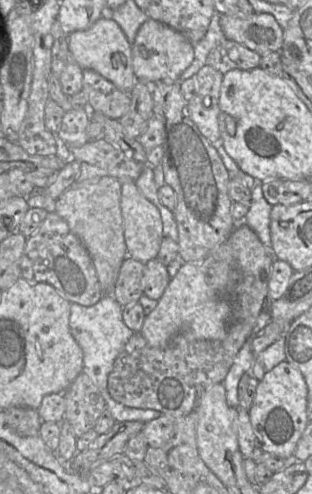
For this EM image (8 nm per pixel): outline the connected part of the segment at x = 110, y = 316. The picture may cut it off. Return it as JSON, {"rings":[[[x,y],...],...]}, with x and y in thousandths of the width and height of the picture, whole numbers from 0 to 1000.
{"rings":[[[330,597],[295,619],[228,613],[224,626],[224,670],[266,713],[263,755],[276,757],[314,783],[340,814],[343,830],[365,850],[372,854],[449,852],[465,858],[506,846],[516,840],[513,834],[490,828],[439,828],[394,822],[375,816],[346,794],[346,761],[362,747],[365,731],[429,676],[394,652],[394,619],[359,597]]]}

